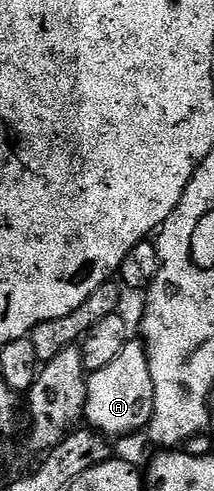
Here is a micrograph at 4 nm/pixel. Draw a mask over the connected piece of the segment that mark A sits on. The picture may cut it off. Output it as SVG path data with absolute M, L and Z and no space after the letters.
M131 340L124 344L116 360L99 370L89 371L86 379L86 408L84 422L89 429L115 440L121 434L145 431L154 411L152 372L148 372L148 356L141 341Z

